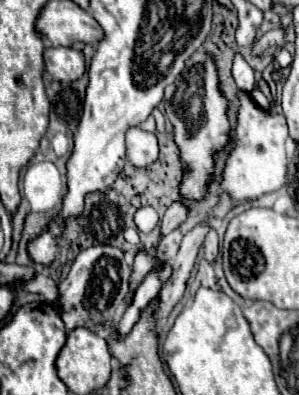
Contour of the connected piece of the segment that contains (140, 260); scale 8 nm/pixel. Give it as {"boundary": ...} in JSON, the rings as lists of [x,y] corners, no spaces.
{"boundary":[[[140,249],[136,253],[134,265],[132,265],[132,277],[130,277],[130,297],[128,303],[132,303],[132,295],[136,291],[136,287],[142,283],[144,275],[148,275],[148,271],[152,271],[152,267],[160,267],[160,259],[154,259],[146,249]]]}

